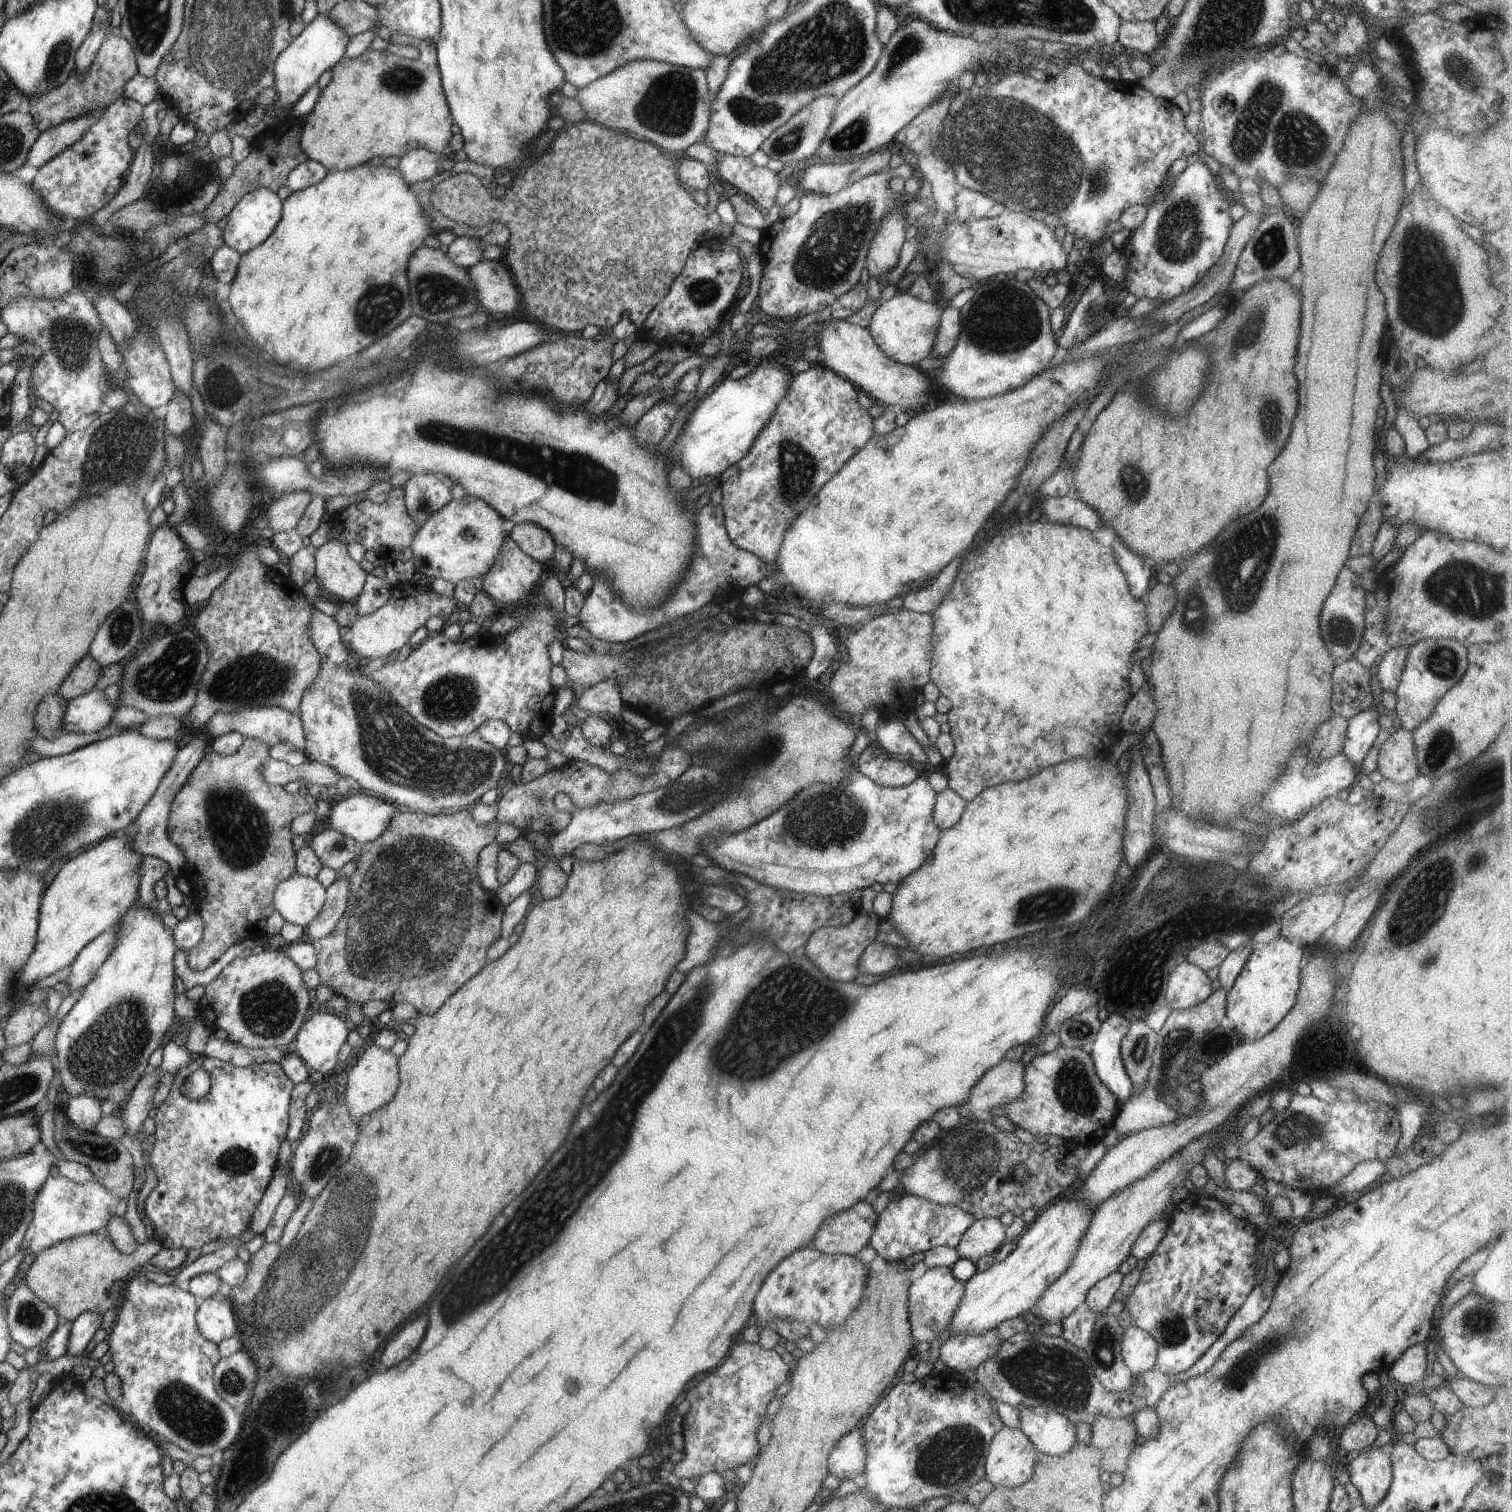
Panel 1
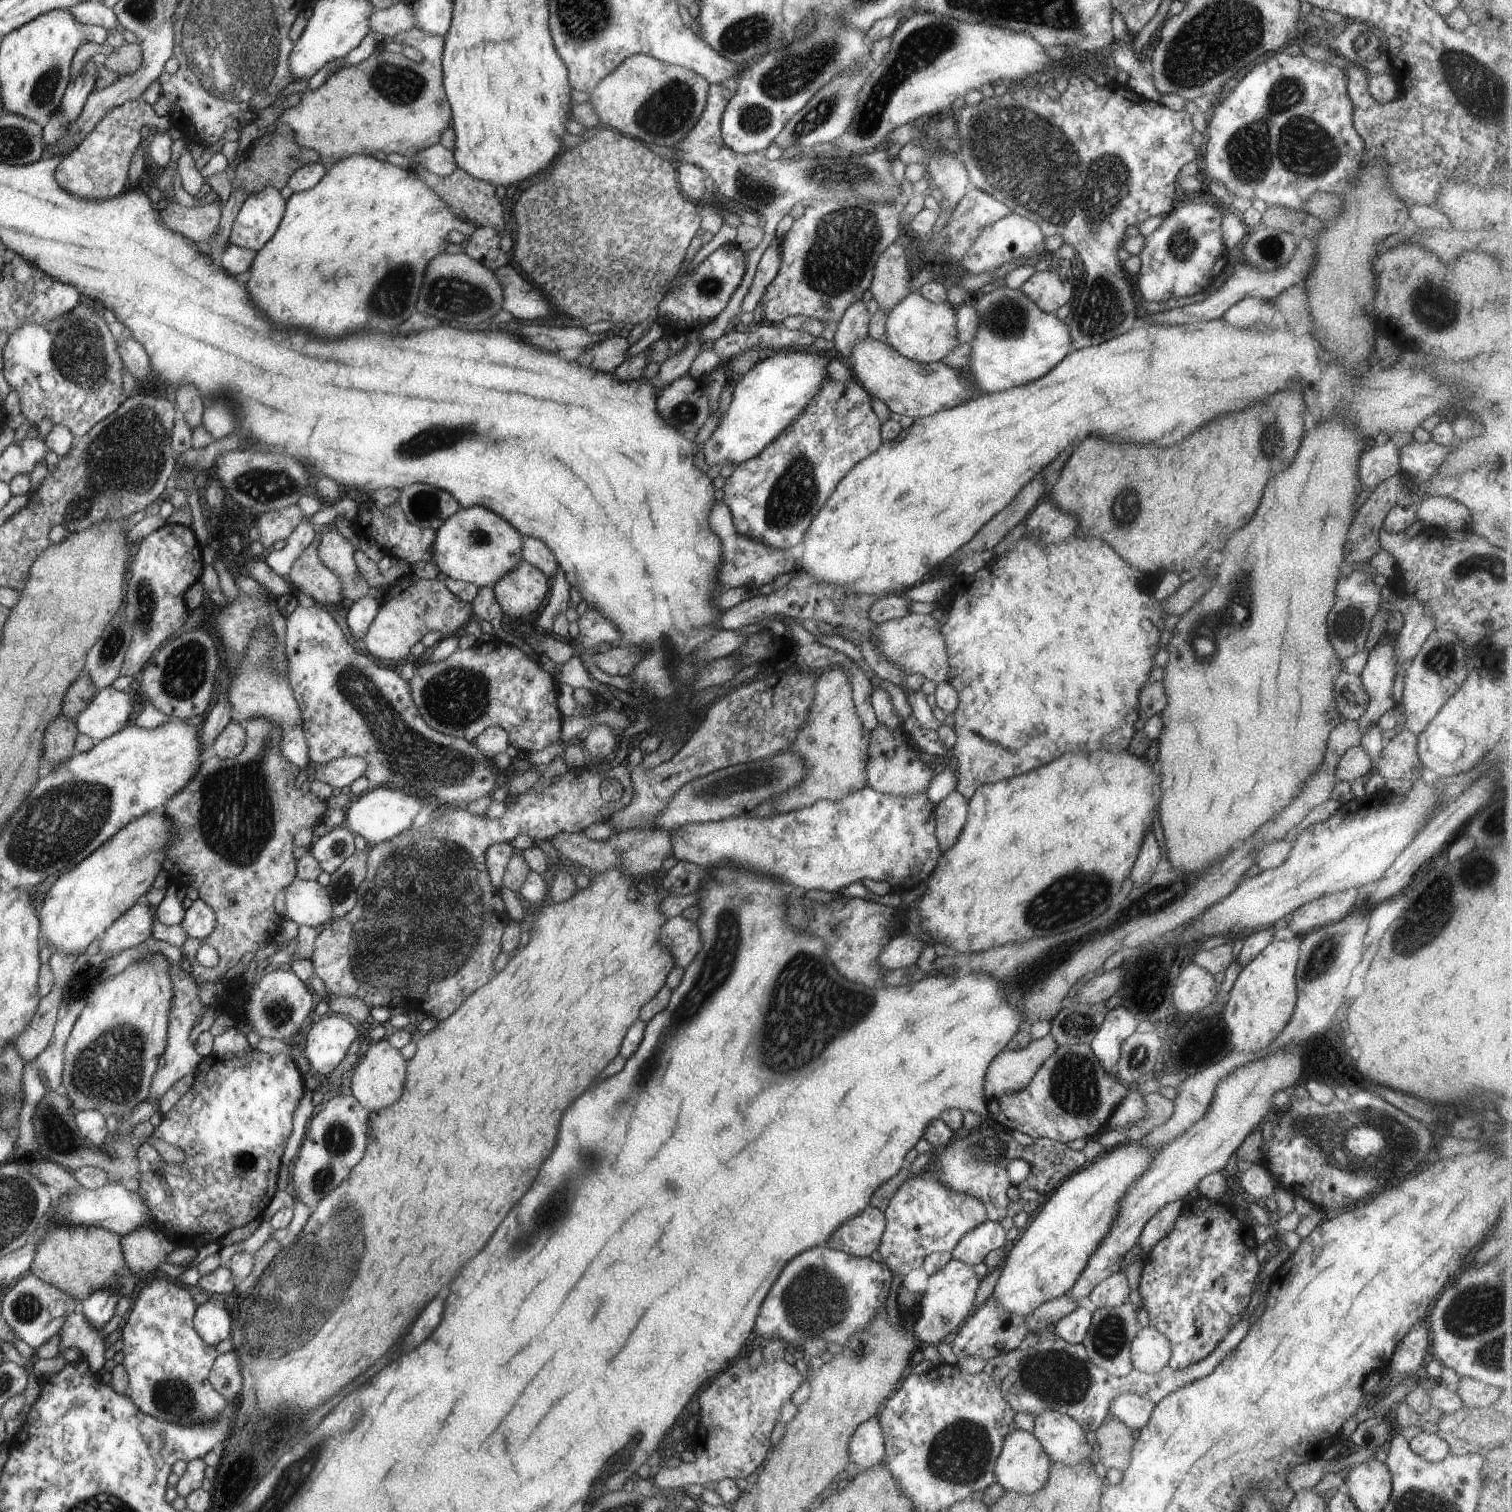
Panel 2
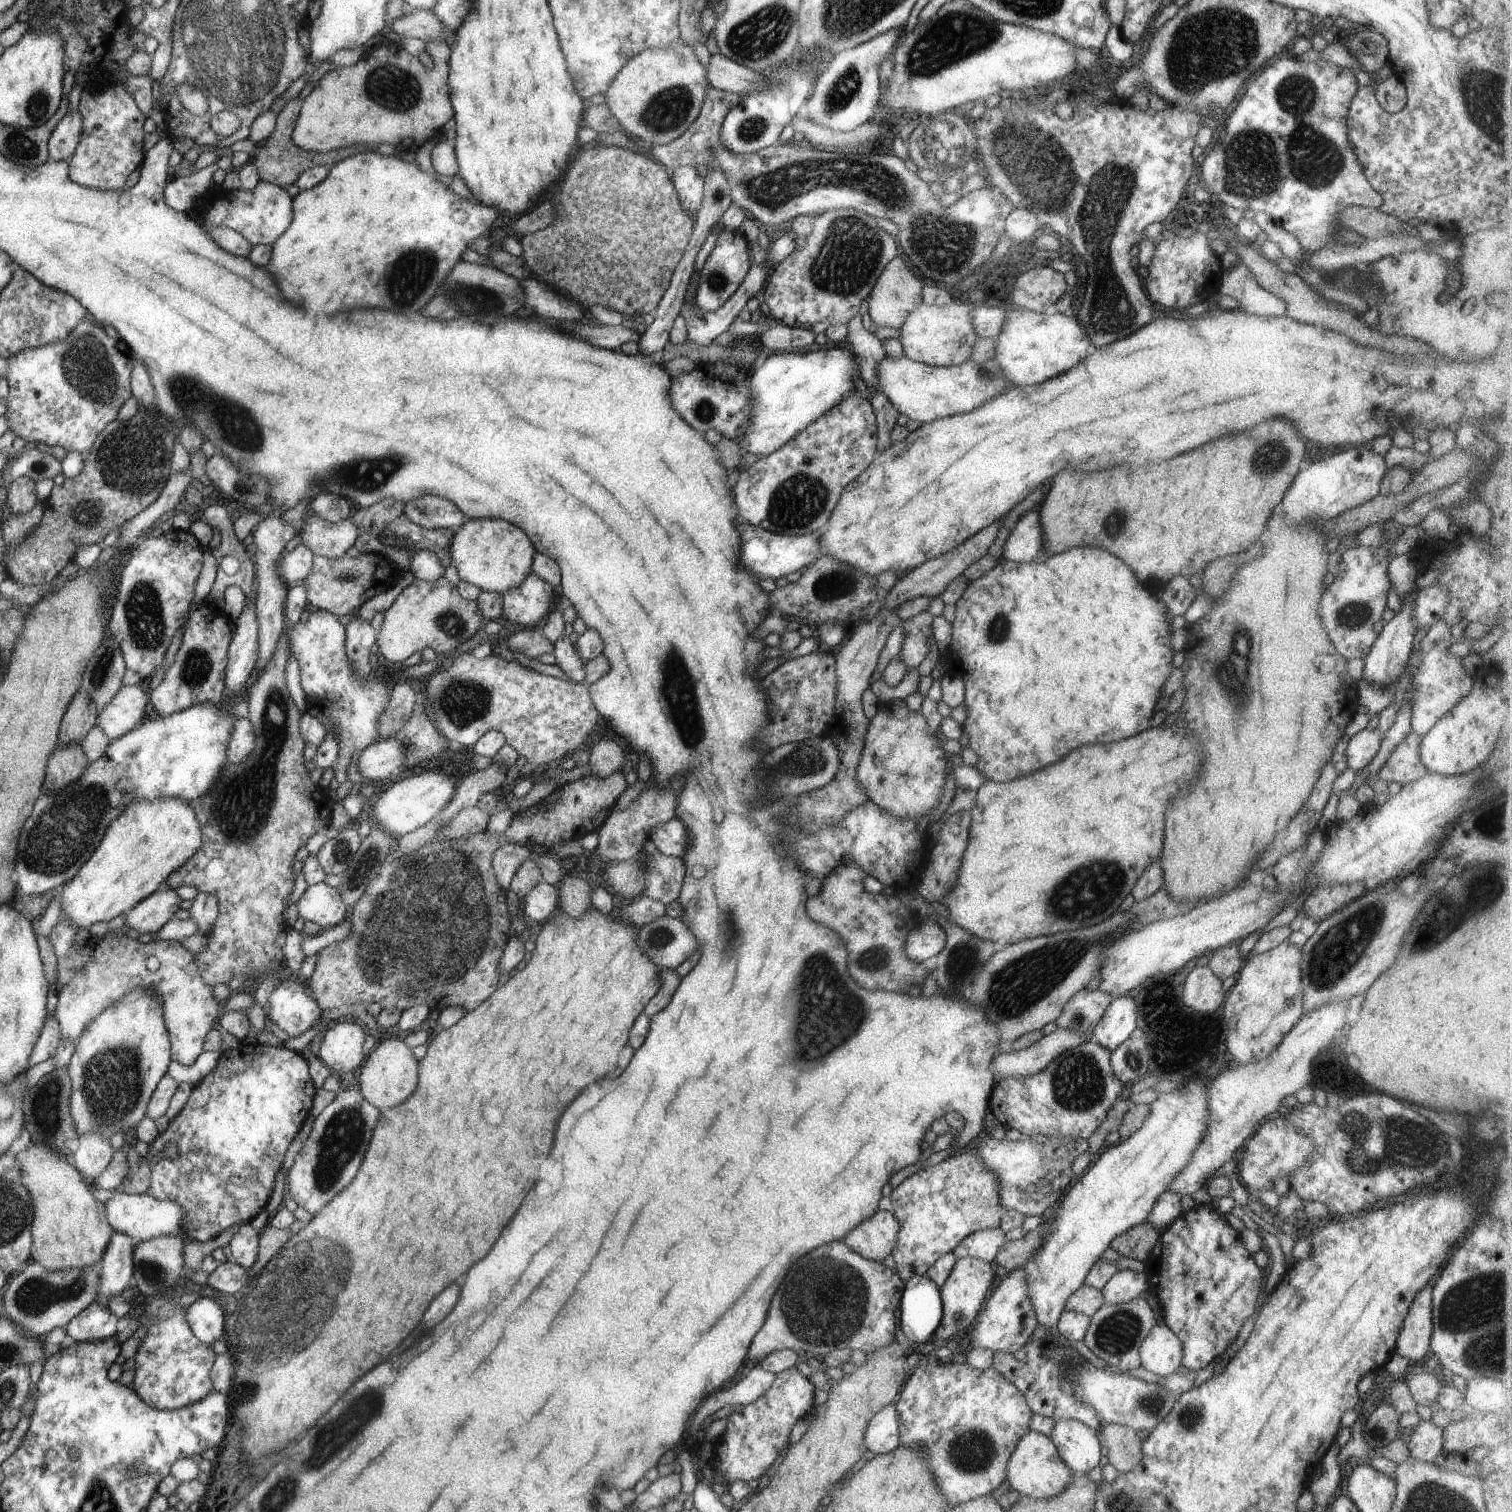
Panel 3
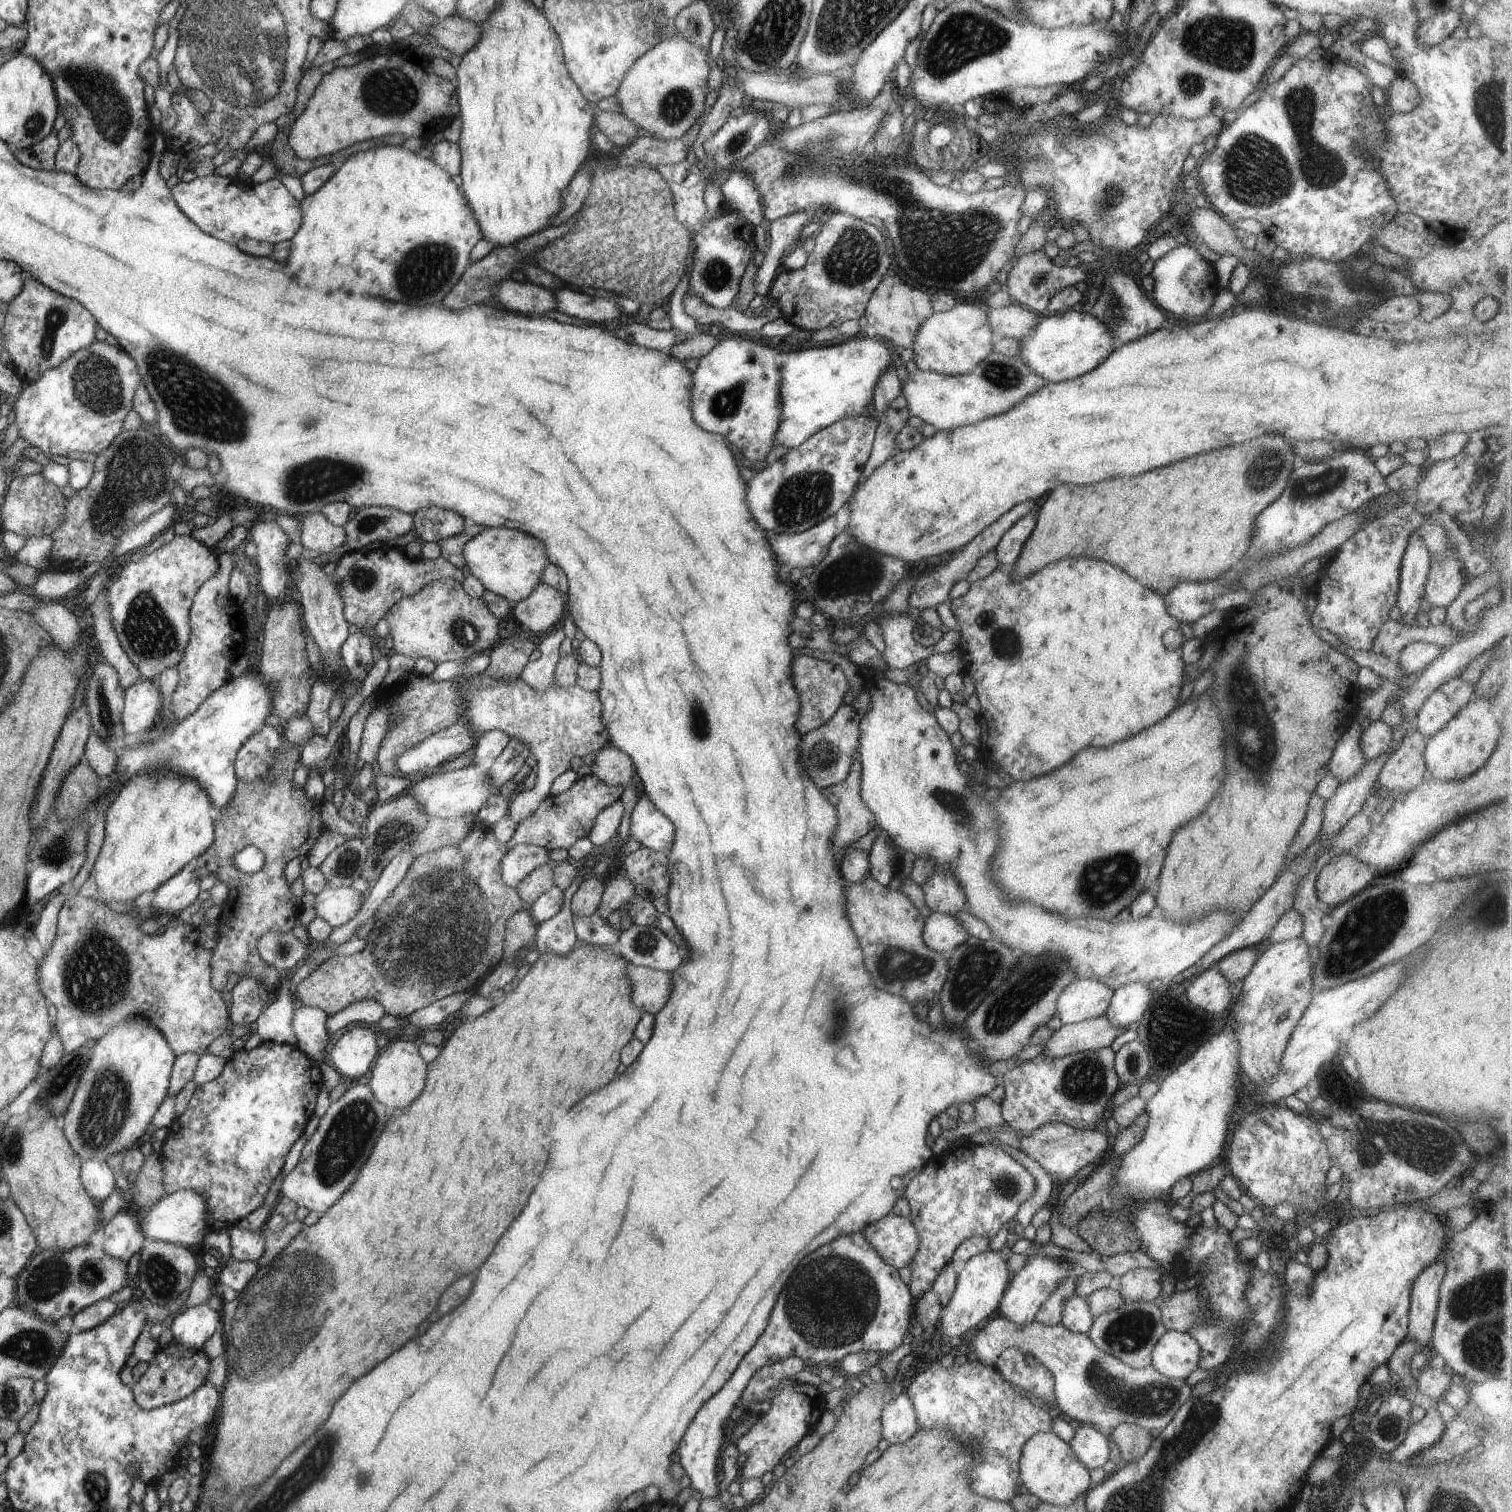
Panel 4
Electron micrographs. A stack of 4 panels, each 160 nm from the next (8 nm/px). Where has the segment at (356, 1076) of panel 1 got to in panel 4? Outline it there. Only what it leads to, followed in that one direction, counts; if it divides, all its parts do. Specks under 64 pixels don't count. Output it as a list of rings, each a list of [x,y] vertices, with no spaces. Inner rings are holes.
[[[398,1037],[377,1058],[369,1085],[376,1098],[385,1106],[385,1110],[391,1113],[396,1108],[408,1108],[420,1096],[426,1082],[426,1070],[428,1063],[420,1053],[420,1047],[412,1041],[404,1041]]]

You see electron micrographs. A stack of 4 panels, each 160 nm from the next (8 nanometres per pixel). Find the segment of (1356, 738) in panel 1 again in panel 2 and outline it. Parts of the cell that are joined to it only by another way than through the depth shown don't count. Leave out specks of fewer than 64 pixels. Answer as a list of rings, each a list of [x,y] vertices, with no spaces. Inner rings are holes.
[[[1392,634],[1382,636],[1370,652],[1366,667],[1359,675],[1369,697],[1368,708],[1357,721],[1362,736],[1368,728],[1376,726],[1378,720],[1388,710],[1396,708],[1396,703],[1392,700],[1392,687],[1397,674],[1396,660],[1394,660],[1395,643],[1396,636]]]

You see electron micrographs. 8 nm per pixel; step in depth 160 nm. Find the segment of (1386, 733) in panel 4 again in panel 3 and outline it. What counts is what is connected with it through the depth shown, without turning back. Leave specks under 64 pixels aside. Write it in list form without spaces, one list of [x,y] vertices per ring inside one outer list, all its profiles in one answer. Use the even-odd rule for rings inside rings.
[[[1364,729],[1349,740],[1347,764],[1354,772],[1361,771],[1376,756],[1380,750],[1383,736],[1378,730]]]

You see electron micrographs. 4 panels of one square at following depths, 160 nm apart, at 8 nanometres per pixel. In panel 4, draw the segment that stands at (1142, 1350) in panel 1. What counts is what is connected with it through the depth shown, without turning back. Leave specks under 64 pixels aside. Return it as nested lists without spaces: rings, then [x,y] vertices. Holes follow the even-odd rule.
[[[1167,1330],[1151,1354],[1152,1366],[1166,1378],[1185,1380],[1199,1367],[1201,1346],[1188,1331]]]

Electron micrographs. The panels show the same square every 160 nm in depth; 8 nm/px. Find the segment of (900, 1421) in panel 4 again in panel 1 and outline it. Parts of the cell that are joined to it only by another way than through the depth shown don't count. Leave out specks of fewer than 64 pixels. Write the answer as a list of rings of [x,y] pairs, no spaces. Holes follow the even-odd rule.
[[[862,1425],[843,1436],[829,1454],[829,1472],[842,1481],[854,1480],[865,1474],[867,1466],[867,1448],[863,1437]]]

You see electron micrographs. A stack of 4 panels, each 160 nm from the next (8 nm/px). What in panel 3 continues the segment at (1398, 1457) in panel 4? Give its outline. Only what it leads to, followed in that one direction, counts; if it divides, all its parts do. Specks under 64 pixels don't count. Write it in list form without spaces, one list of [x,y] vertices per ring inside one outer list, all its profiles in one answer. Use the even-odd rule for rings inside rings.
[[[1420,1421],[1414,1427],[1407,1446],[1411,1457],[1430,1463],[1442,1462],[1444,1453],[1444,1434],[1432,1421]]]

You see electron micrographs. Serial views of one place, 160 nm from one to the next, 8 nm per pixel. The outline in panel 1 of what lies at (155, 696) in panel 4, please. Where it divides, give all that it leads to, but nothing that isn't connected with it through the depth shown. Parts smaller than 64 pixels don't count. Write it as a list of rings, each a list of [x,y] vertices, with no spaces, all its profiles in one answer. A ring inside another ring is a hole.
[[[92,689],[85,695],[76,697],[68,702],[65,718],[63,719],[63,728],[68,733],[100,733],[102,728],[110,726],[116,712],[115,704],[106,696],[104,690]]]

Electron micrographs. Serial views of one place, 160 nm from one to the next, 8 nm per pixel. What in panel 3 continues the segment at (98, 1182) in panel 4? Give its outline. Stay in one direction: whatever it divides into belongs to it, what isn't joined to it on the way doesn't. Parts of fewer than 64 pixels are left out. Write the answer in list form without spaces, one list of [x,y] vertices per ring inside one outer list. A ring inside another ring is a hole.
[[[94,1130],[80,1135],[79,1147],[73,1153],[73,1165],[86,1181],[95,1179],[101,1172],[104,1172],[115,1153],[110,1139],[101,1137],[97,1132],[98,1130]]]

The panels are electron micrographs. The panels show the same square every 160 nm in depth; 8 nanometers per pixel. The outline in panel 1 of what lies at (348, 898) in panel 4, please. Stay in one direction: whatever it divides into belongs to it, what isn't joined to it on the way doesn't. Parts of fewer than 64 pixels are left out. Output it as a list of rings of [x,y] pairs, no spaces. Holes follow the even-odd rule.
[[[294,875],[277,886],[275,906],[286,923],[306,928],[325,906],[328,890],[316,879]]]

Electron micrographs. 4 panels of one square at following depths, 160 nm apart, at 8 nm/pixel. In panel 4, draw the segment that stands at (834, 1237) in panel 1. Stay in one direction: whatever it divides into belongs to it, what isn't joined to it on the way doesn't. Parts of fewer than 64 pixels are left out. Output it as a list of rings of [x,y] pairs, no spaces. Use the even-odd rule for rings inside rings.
[[[888,1213],[886,1217],[881,1218],[878,1222],[870,1223],[867,1227],[861,1230],[863,1237],[878,1251],[889,1265],[900,1270],[903,1266],[909,1266],[917,1256],[919,1245],[918,1231],[910,1217],[903,1217]]]

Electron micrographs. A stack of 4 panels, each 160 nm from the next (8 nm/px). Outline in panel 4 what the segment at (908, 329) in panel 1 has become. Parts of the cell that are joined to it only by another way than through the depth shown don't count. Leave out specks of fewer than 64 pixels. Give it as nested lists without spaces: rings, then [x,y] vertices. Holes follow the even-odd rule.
[[[959,301],[952,310],[934,312],[918,329],[914,339],[914,362],[921,371],[943,375],[970,374],[975,366],[993,352],[994,332],[991,329],[988,308]]]

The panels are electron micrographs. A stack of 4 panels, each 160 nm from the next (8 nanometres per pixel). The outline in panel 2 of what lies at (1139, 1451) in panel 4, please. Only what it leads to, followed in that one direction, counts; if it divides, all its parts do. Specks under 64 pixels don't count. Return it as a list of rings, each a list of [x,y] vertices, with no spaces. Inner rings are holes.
[[[1118,1418],[1104,1422],[1096,1430],[1096,1442],[1100,1444],[1100,1463],[1106,1469],[1126,1471],[1130,1465],[1131,1453],[1135,1440],[1133,1430],[1125,1426]]]

